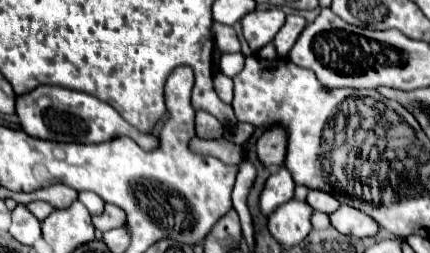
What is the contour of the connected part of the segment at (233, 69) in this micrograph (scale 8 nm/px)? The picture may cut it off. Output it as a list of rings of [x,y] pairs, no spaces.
[[[223,53],[219,61],[219,71],[225,73],[227,77],[235,77],[237,73],[241,73],[243,63],[245,63],[243,53]]]

